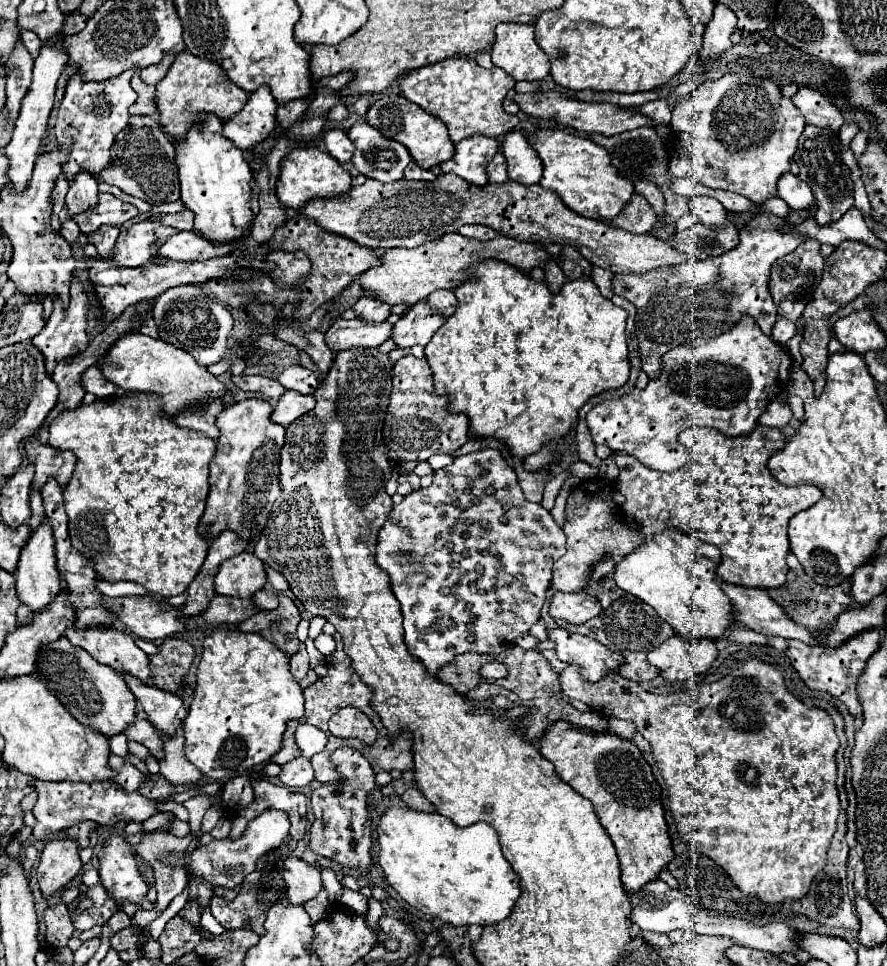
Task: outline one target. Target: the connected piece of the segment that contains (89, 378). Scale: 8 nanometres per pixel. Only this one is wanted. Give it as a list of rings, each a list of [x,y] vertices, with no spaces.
[[[98,363],[92,365],[92,367],[84,373],[84,377],[82,377],[82,387],[84,387],[86,391],[94,393],[98,399],[106,399],[106,397],[118,395],[118,391],[120,391],[112,381],[108,381],[108,379],[104,377],[102,367],[100,367]]]

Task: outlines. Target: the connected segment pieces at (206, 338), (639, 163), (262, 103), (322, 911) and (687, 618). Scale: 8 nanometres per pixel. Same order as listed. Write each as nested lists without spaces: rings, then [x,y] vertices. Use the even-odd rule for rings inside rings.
[[[182,285],[182,287],[174,287],[174,289],[168,289],[166,293],[162,293],[158,297],[158,301],[154,303],[152,319],[154,319],[156,327],[160,329],[158,339],[162,339],[164,343],[170,343],[178,349],[184,349],[186,353],[190,353],[196,359],[198,365],[206,367],[206,365],[218,363],[228,351],[226,339],[232,329],[232,315],[218,301],[204,295],[200,291],[200,287],[196,287],[196,285]]]
[[[634,129],[630,133],[622,133],[622,135],[614,135],[614,137],[602,137],[602,135],[586,135],[590,137],[594,143],[606,147],[606,151],[610,153],[612,157],[612,165],[618,169],[618,173],[630,181],[638,179],[638,175],[650,183],[654,183],[664,199],[666,199],[666,211],[668,211],[668,221],[676,221],[680,215],[684,215],[688,211],[688,199],[682,197],[682,195],[676,195],[672,189],[670,189],[670,183],[672,183],[672,177],[670,177],[670,153],[666,149],[666,143],[664,139],[654,131],[654,129]]]
[[[260,87],[250,95],[242,113],[234,117],[234,121],[226,121],[224,137],[230,139],[240,149],[252,149],[254,145],[262,143],[270,137],[276,127],[276,109],[278,103],[274,101],[268,87]]]
[[[324,889],[320,891],[320,895],[318,895],[314,901],[308,901],[308,903],[304,905],[304,909],[306,909],[306,913],[310,915],[312,925],[318,923],[318,921],[322,921],[322,919],[330,913],[330,903],[328,903],[328,899],[326,899]]]
[[[666,529],[662,537],[644,537],[642,547],[616,563],[614,581],[626,593],[632,593],[654,607],[684,641],[716,641],[736,623],[734,605],[716,581],[716,567],[720,565],[720,559],[722,555],[714,545],[702,543],[682,531]]]

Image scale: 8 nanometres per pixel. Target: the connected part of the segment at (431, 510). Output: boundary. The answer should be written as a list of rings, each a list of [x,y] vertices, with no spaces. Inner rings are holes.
[[[486,449],[456,457],[448,467],[434,471],[434,481],[430,487],[418,489],[418,491],[410,493],[408,497],[404,497],[398,505],[394,505],[390,517],[386,519],[384,527],[378,533],[378,545],[376,545],[376,561],[390,575],[392,591],[402,607],[404,631],[406,631],[404,641],[408,645],[408,651],[410,651],[410,655],[418,657],[432,675],[436,675],[440,667],[450,663],[460,653],[474,651],[474,653],[484,653],[484,655],[500,655],[508,647],[512,647],[514,639],[518,635],[526,633],[540,619],[540,609],[546,601],[546,589],[550,587],[550,579],[552,579],[552,567],[554,567],[556,559],[560,559],[564,553],[566,553],[564,531],[556,525],[552,515],[542,505],[530,503],[524,497],[514,469],[504,461],[500,451],[486,451]]]

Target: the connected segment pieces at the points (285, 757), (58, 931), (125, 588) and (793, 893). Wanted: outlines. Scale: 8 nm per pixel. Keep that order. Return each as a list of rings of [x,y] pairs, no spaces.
[[[286,729],[284,745],[282,745],[282,749],[270,761],[278,763],[278,765],[284,765],[284,763],[288,763],[288,761],[292,761],[296,757],[298,757],[298,745],[294,741],[294,729]]]
[[[64,903],[52,905],[44,911],[44,923],[46,923],[46,941],[52,947],[66,947],[68,939],[74,933],[74,925],[68,915],[68,907]]]
[[[100,581],[96,585],[98,585],[98,591],[102,595],[108,595],[108,597],[126,597],[126,595],[150,596],[150,593],[142,585],[133,582],[109,583],[108,581]]]
[[[750,659],[746,663],[742,663],[738,667],[738,671],[734,675],[728,675],[716,683],[710,685],[698,685],[694,689],[688,689],[684,693],[672,693],[672,695],[654,695],[644,691],[638,683],[628,681],[624,677],[620,677],[618,673],[612,673],[608,677],[604,677],[598,683],[590,683],[590,681],[582,681],[582,675],[578,673],[578,669],[574,669],[572,665],[568,665],[562,673],[560,673],[560,685],[564,695],[568,695],[570,699],[578,699],[582,703],[586,703],[592,711],[600,713],[602,717],[618,717],[618,719],[626,719],[632,721],[636,725],[636,729],[648,739],[650,747],[652,747],[652,755],[656,765],[660,767],[660,773],[668,785],[668,799],[670,799],[670,811],[674,817],[674,825],[678,835],[682,837],[684,843],[694,845],[700,855],[710,857],[714,863],[718,863],[724,873],[728,873],[728,877],[732,879],[732,883],[748,897],[756,897],[762,903],[770,903],[770,905],[780,905],[784,901],[796,901],[802,899],[808,889],[812,879],[824,869],[826,865],[826,851],[830,847],[830,839],[836,833],[836,819],[838,819],[838,789],[836,789],[836,749],[838,749],[838,737],[834,733],[834,723],[832,717],[814,707],[806,707],[804,703],[800,703],[798,699],[794,699],[788,689],[784,687],[784,679],[782,673],[778,669],[774,669],[772,665],[760,661],[760,659]]]

